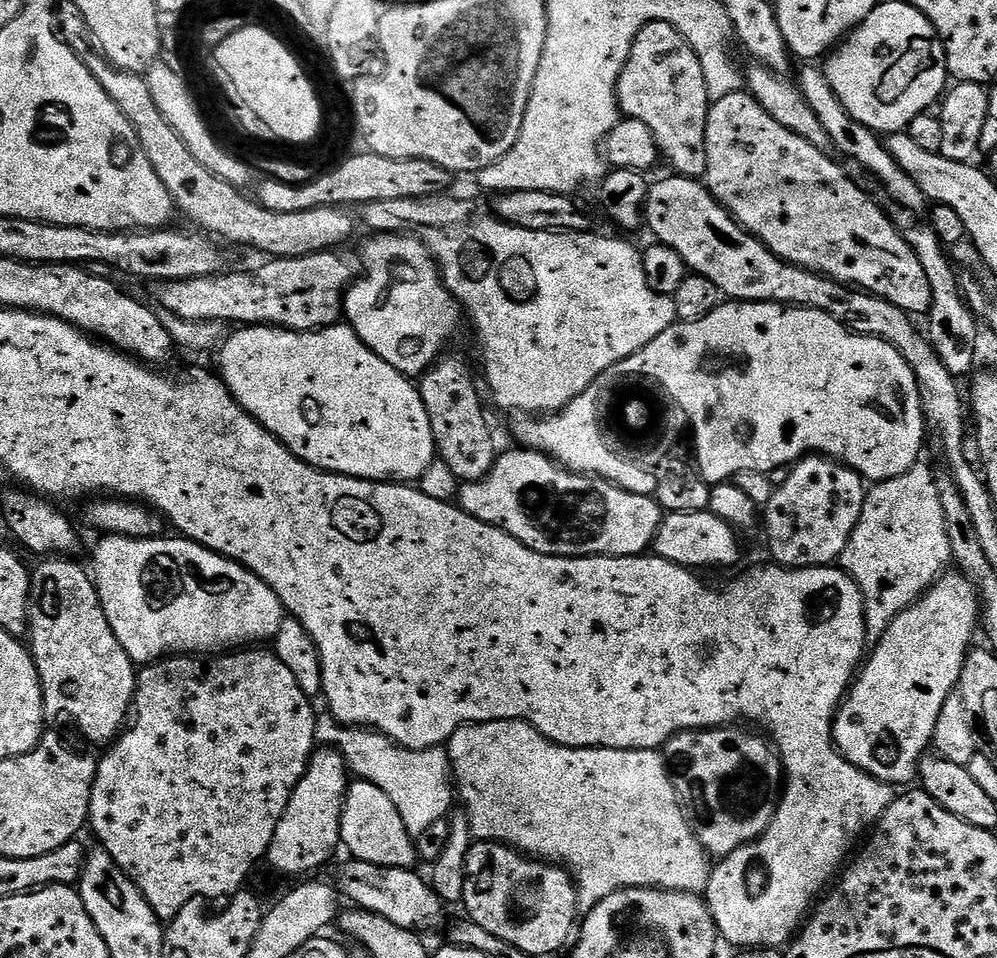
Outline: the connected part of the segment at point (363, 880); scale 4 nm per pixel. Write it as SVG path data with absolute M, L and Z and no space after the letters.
M351 858L344 860L334 870L334 884L343 895L352 896L355 907L378 913L394 925L415 932L422 932L424 928L434 928L441 922L442 912L446 910L443 901L438 898L427 879L423 879L413 869L379 867L374 863Z

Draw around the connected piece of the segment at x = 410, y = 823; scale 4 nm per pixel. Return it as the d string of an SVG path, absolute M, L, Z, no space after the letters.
M327 710L317 715L314 734L320 748L334 748L339 752L355 779L378 786L378 790L382 790L382 794L394 802L394 810L402 814L402 822L413 838L453 811L454 777L447 747L426 750L404 748L373 729L339 724Z

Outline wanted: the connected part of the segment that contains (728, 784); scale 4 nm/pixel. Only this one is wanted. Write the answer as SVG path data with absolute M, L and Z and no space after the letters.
M725 726L680 732L670 737L662 755L670 765L671 775L681 776L679 787L688 788L687 807L704 808L708 815L694 820L694 831L709 857L728 856L743 844L759 840L768 829L776 813L782 765L775 747L759 731Z

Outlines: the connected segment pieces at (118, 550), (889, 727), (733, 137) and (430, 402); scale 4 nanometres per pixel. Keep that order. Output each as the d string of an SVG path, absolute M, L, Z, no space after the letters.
M105 535L92 552L90 572L102 610L110 622L110 630L126 650L133 664L143 666L169 654L196 654L199 648L236 650L241 646L256 646L259 640L275 641L286 619L284 604L249 568L218 552L211 552L187 538L135 540L133 536Z
M952 570L941 576L905 612L899 612L893 618L890 626L875 641L876 649L874 644L870 655L863 661L832 725L832 738L841 756L861 768L866 776L889 786L904 784L911 776L913 779L917 775L920 761L932 743L934 726L938 726L938 714L942 714L946 698L957 691L964 663L974 644L972 639L976 632L978 636L981 607L976 587L959 571Z
M741 90L734 94L726 94L726 98L715 101L709 107L708 121L706 122L706 174L703 179L706 181L706 187L711 192L714 199L752 236L756 236L775 256L781 256L791 264L796 264L799 268L809 268L812 272L818 272L822 276L828 276L831 280L837 280L839 284L846 284L854 288L862 288L865 292L871 292L873 296L882 296L894 306L898 306L904 312L909 314L927 313L932 304L932 295L930 286L926 282L926 270L922 270L922 262L914 254L914 250L908 245L905 233L899 232L894 225L888 221L888 216L832 161L833 157L827 152L818 150L806 142L798 134L786 130L747 91Z
M445 355L436 361L419 381L420 397L426 406L430 440L438 451L438 459L446 462L461 482L482 480L496 464L498 447L492 441L472 372L464 360Z

